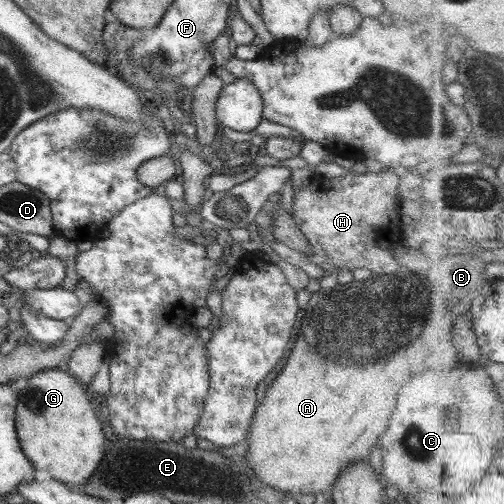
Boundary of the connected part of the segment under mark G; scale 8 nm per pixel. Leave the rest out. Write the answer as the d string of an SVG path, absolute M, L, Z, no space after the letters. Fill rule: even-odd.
M47 369L28 378L29 384L19 390L15 397L14 423L25 458L37 471L46 471L50 479L59 483L85 484L97 468L105 450L106 439L101 429L102 421L97 417L96 406L91 403L88 388L71 374L58 369Z

